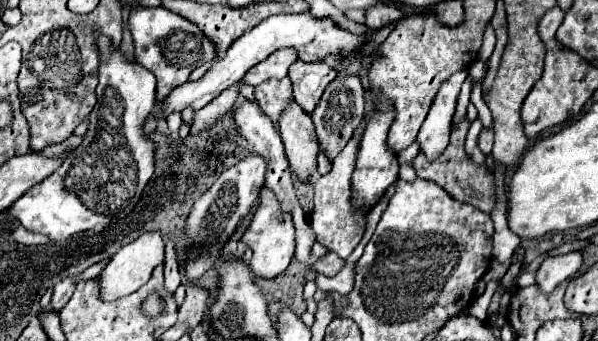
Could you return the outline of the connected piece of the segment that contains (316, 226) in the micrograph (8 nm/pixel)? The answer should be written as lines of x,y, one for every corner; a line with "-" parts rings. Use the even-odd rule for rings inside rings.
363,119
363,125
353,133
353,139
335,157
333,169
327,175
319,177
319,181
315,183
315,201
313,201
313,213
311,213
311,227
317,235
317,241
323,247
331,249
342,259
347,259
353,253
353,249
361,243
367,225
367,213
353,207
353,189
351,189
351,173
355,169
357,149
359,149
359,141
361,141
365,125
367,125
367,119

